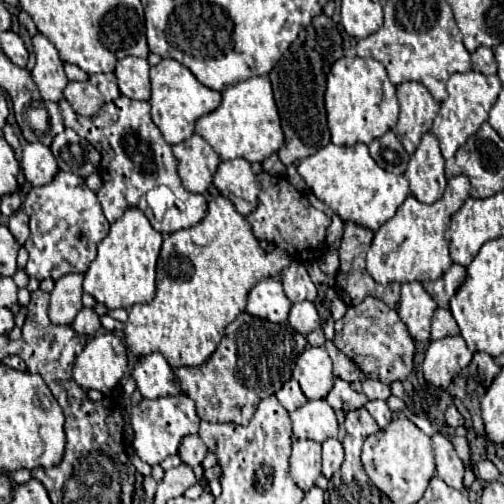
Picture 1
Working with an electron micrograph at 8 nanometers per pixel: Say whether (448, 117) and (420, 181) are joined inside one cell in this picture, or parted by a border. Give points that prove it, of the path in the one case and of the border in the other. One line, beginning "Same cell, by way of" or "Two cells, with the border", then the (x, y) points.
Two cells, with the border (431, 131), (437, 137), (437, 140), (439, 140), (441, 154), (443, 155), (443, 158), (446, 159)

